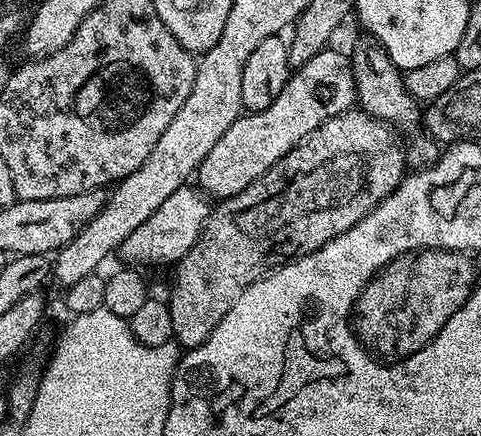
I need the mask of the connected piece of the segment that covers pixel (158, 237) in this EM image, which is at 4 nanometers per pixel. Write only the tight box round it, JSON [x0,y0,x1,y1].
[120,187,211,266]

